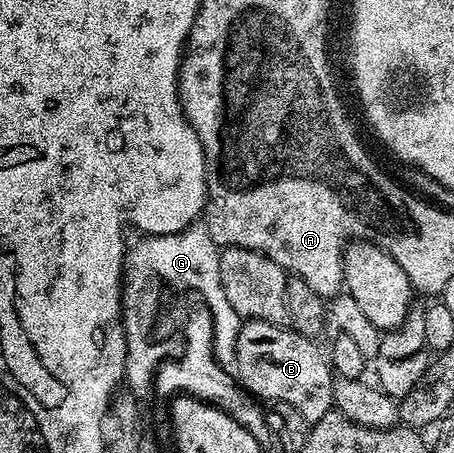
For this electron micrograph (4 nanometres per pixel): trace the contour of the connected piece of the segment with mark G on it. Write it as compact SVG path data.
M197 222L178 234L165 236L141 235L127 245L124 253L124 278L122 281L122 319L124 337L128 353L124 363L124 377L129 384L131 395L141 402L147 402L154 396L154 385L157 373L168 360L164 352L168 352L168 344L164 344L164 292L168 292L168 284L172 288L200 288L204 296L208 296L208 304L212 304L212 312L216 312L216 320L220 320L220 344L224 348L236 348L236 339L240 333L241 316L234 306L226 302L226 290L222 290L220 277L221 249L212 241L207 227Z

